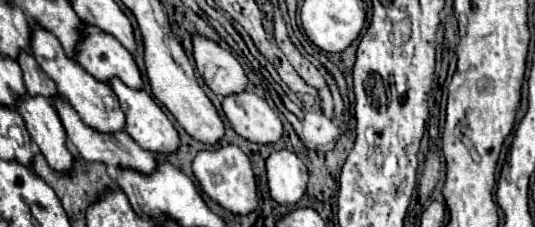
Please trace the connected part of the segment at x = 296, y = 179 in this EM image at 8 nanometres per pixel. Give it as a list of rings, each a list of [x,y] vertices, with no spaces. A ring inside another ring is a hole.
[[[288,149],[272,151],[266,159],[270,195],[280,205],[294,205],[306,191],[306,165]]]

